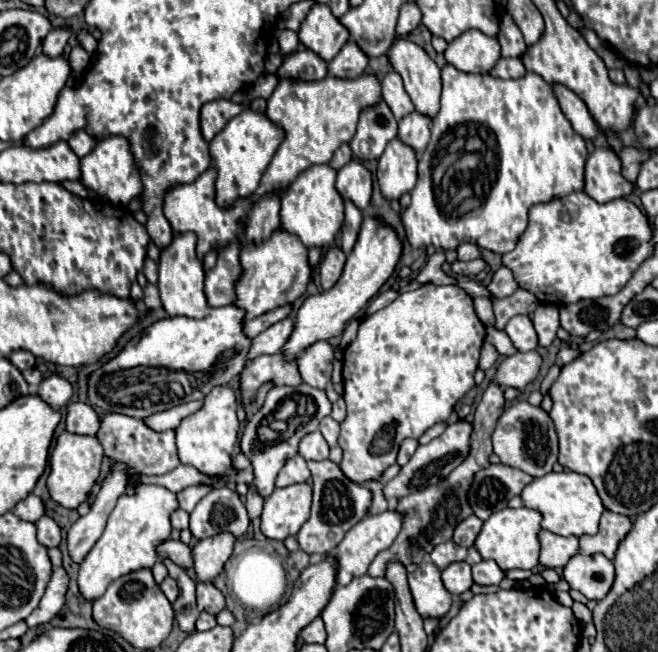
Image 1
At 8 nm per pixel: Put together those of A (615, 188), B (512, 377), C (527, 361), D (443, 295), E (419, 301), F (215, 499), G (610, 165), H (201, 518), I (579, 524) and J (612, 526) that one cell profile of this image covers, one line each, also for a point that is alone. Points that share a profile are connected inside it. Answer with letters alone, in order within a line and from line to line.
A G
B C
D E
F H
I
J

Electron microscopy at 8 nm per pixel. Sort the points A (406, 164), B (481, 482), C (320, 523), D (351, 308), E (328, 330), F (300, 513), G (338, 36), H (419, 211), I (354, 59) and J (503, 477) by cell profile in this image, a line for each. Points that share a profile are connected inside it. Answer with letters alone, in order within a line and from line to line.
A
B J
C
D E
F
G
H
I

